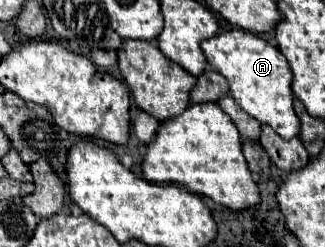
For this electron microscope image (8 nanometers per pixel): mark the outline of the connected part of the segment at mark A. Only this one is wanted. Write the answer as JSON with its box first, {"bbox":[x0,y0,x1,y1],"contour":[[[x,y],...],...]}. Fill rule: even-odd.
{"bbox":[202,29,300,139],"contour":[[[234,29],[206,39],[202,43],[202,51],[210,67],[214,67],[228,79],[230,95],[250,117],[264,125],[270,125],[282,139],[292,139],[300,135],[300,119],[296,117],[292,107],[292,69],[286,57],[276,47],[272,47],[260,35]]]}

